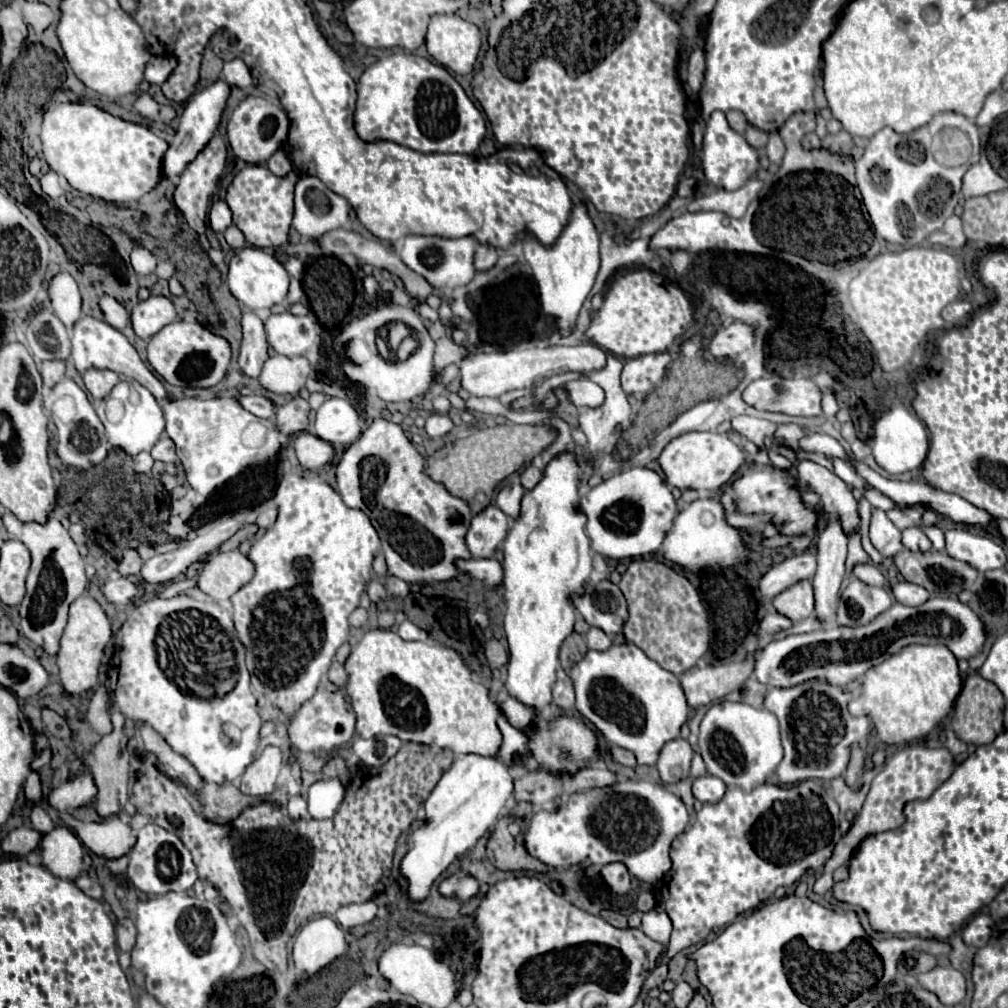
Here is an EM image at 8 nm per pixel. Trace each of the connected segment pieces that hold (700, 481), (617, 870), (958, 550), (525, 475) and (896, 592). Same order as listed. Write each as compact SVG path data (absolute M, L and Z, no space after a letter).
M685 433L675 437L659 455L659 465L665 473L665 481L673 487L695 489L695 491L715 491L721 489L733 473L743 465L745 453L737 443L733 443L727 435L719 433Z
M619 861L605 865L605 867L601 869L601 877L607 881L607 885L611 887L613 893L623 895L623 893L627 893L629 887L631 887L631 873L629 873L629 869L627 869L623 863L619 863Z
M965 529L945 531L945 551L949 557L965 561L979 571L991 571L1005 565L1005 549L987 536L969 533Z
M529 465L529 467L521 473L521 485L523 485L527 491L533 489L541 479L543 479L543 471L537 469L537 467L533 467L533 465Z
M899 581L893 585L893 597L903 603L903 605L923 605L923 601L927 601L931 597L931 593L927 593L927 589L923 589L921 585L909 583L909 581Z

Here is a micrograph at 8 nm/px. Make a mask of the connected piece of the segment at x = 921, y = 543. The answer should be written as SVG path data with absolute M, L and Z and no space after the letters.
M909 527L903 531L903 545L911 551L929 551L931 541L919 527Z

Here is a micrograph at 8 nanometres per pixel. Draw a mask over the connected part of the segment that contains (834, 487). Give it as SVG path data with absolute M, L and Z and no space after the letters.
M801 459L795 467L799 479L813 487L821 495L821 507L825 513L839 513L843 521L843 529L847 535L857 531L859 515L857 515L857 501L847 489L847 485L827 467Z

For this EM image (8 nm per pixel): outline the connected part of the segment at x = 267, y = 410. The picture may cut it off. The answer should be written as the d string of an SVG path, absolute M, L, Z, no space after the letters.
M247 395L247 397L239 397L239 401L241 401L241 405L243 405L247 411L255 413L257 417L263 417L263 419L273 419L273 417L275 417L277 405L275 405L271 399L263 397L263 395Z

